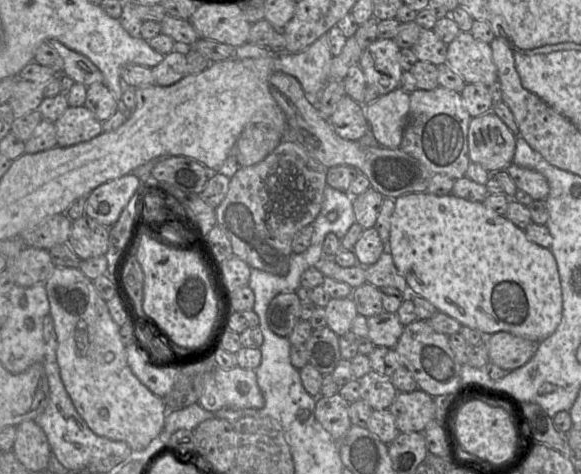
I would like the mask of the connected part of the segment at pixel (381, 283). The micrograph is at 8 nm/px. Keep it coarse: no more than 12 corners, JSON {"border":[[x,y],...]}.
{"border":[[387,249],[366,267],[366,281],[377,288],[409,293]]}

